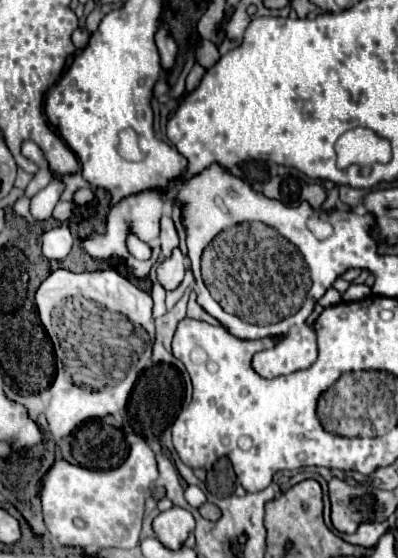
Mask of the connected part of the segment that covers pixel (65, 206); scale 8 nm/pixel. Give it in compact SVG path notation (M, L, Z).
M58 202L52 216L54 216L56 220L60 220L60 222L66 222L66 220L72 216L72 208L74 208L72 202Z

